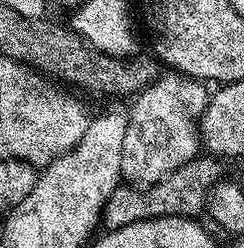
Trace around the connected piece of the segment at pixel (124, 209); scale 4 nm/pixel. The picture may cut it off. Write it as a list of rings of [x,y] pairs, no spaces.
[[[200,156],[181,164],[181,168],[165,176],[157,184],[140,188],[130,184],[120,184],[103,205],[101,226],[104,231],[119,230],[134,222],[147,222],[150,218],[195,218],[204,213],[207,195],[215,183],[220,181],[220,163],[211,156]]]

